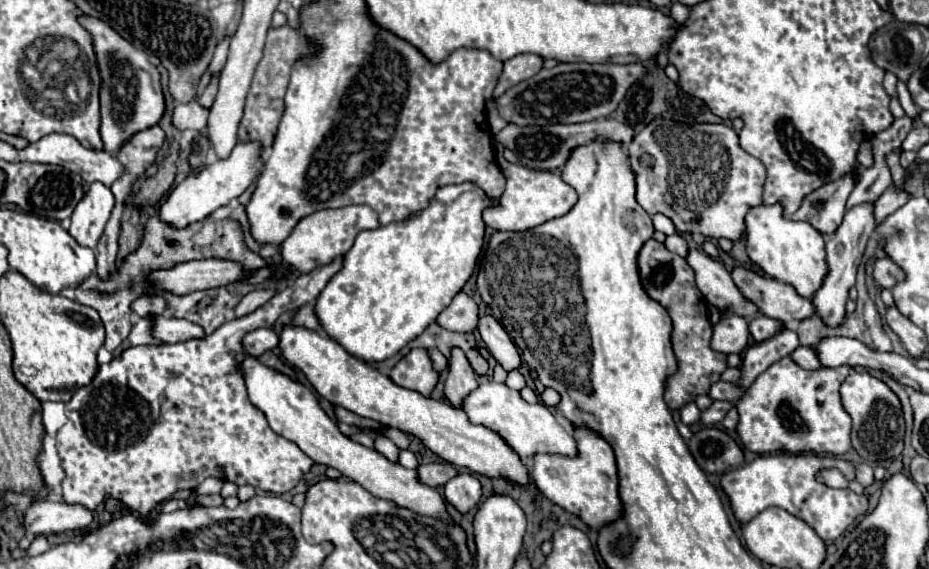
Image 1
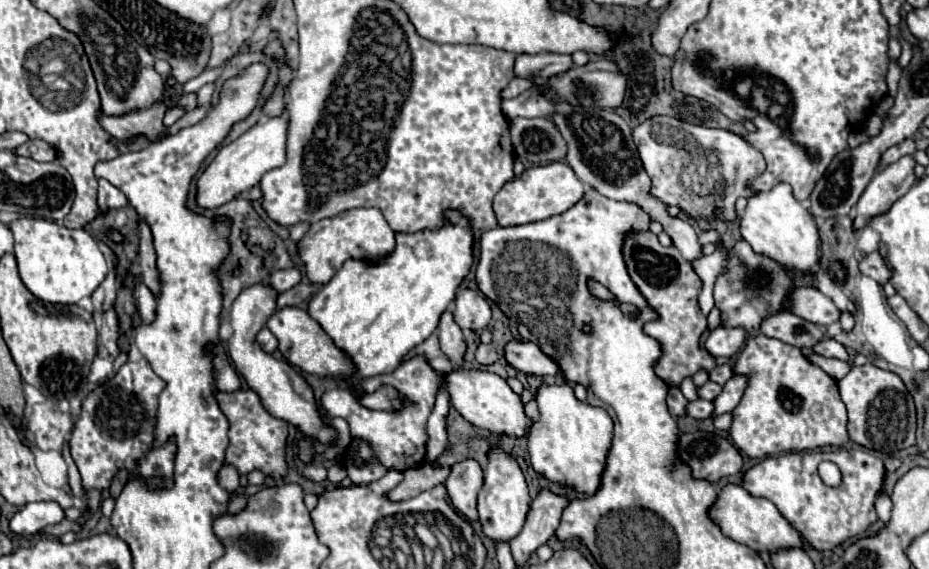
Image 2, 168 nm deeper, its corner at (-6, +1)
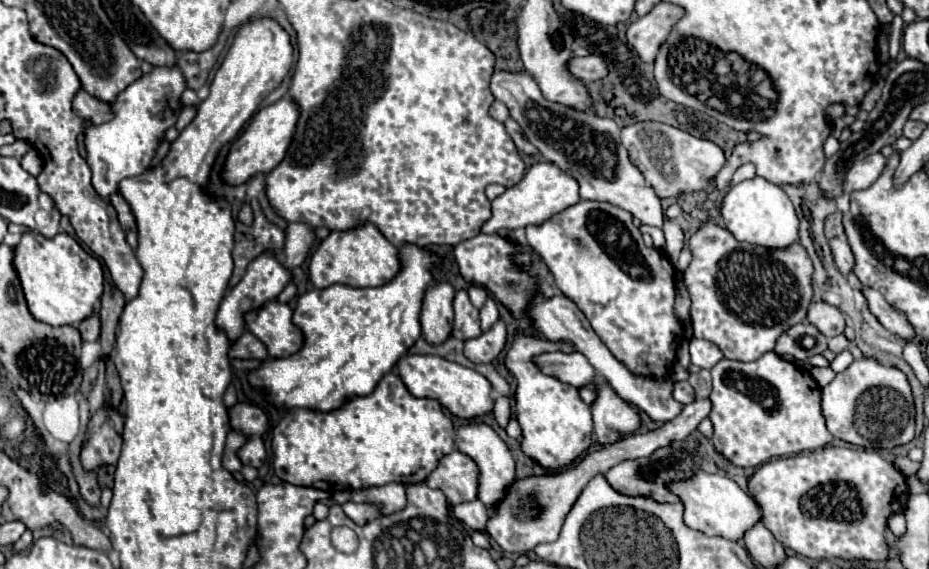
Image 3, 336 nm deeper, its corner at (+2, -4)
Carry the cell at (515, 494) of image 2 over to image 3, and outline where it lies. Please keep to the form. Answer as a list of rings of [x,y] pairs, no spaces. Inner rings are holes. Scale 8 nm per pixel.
[[[466,424],[466,426],[460,426],[456,430],[456,438],[454,438],[454,444],[456,444],[456,450],[460,450],[462,454],[470,456],[478,470],[480,470],[480,476],[478,476],[478,500],[490,510],[494,512],[500,504],[500,500],[506,498],[506,492],[508,488],[514,484],[516,480],[516,474],[514,474],[514,458],[508,450],[508,446],[502,442],[502,438],[486,424]]]

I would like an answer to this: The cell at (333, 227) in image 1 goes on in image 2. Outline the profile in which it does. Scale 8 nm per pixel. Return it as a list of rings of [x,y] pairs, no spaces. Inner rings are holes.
[[[374,207],[350,209],[332,219],[322,219],[314,223],[310,231],[304,235],[304,239],[298,243],[298,253],[306,265],[308,279],[316,285],[326,285],[348,259],[378,263],[380,259],[388,257],[396,247],[394,235],[396,233],[386,223],[382,211]]]

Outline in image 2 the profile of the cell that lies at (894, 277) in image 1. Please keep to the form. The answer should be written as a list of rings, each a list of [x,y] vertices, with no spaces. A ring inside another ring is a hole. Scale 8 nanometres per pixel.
[[[878,251],[868,253],[866,257],[862,257],[862,259],[858,261],[858,267],[860,267],[860,273],[862,273],[862,275],[872,277],[872,279],[878,281],[878,283],[886,283],[886,281],[890,279],[890,271],[888,271],[888,267],[886,267],[886,263],[884,263],[884,259],[880,257]]]

